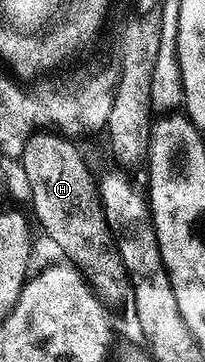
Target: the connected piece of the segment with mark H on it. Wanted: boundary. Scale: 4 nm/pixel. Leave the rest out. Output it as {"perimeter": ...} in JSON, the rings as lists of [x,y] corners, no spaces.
{"perimeter":[[[48,129],[37,130],[26,141],[18,166],[24,170],[28,187],[32,190],[31,214],[34,219],[36,214],[49,241],[56,243],[67,262],[79,268],[92,290],[105,304],[113,305],[123,299],[125,302],[130,295],[127,275],[110,242],[96,187],[89,187],[87,173],[81,166],[81,148],[77,145],[75,147],[74,143],[71,138]]]}

